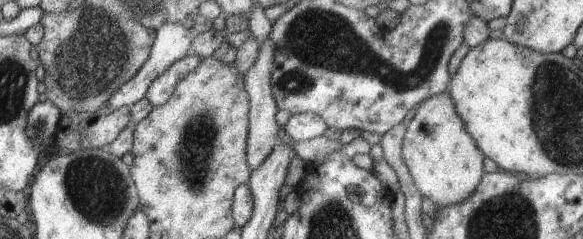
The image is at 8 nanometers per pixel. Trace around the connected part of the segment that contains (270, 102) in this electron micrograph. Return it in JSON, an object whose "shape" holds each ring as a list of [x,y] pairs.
{"shape":[[[268,37],[262,42],[258,49],[258,56],[255,63],[247,70],[243,77],[245,91],[248,95],[248,132],[246,137],[246,162],[247,167],[255,170],[258,165],[272,152],[273,146],[278,141],[277,132],[279,129],[275,123],[274,115],[278,109],[271,95],[269,80],[272,66],[273,46]]]}

